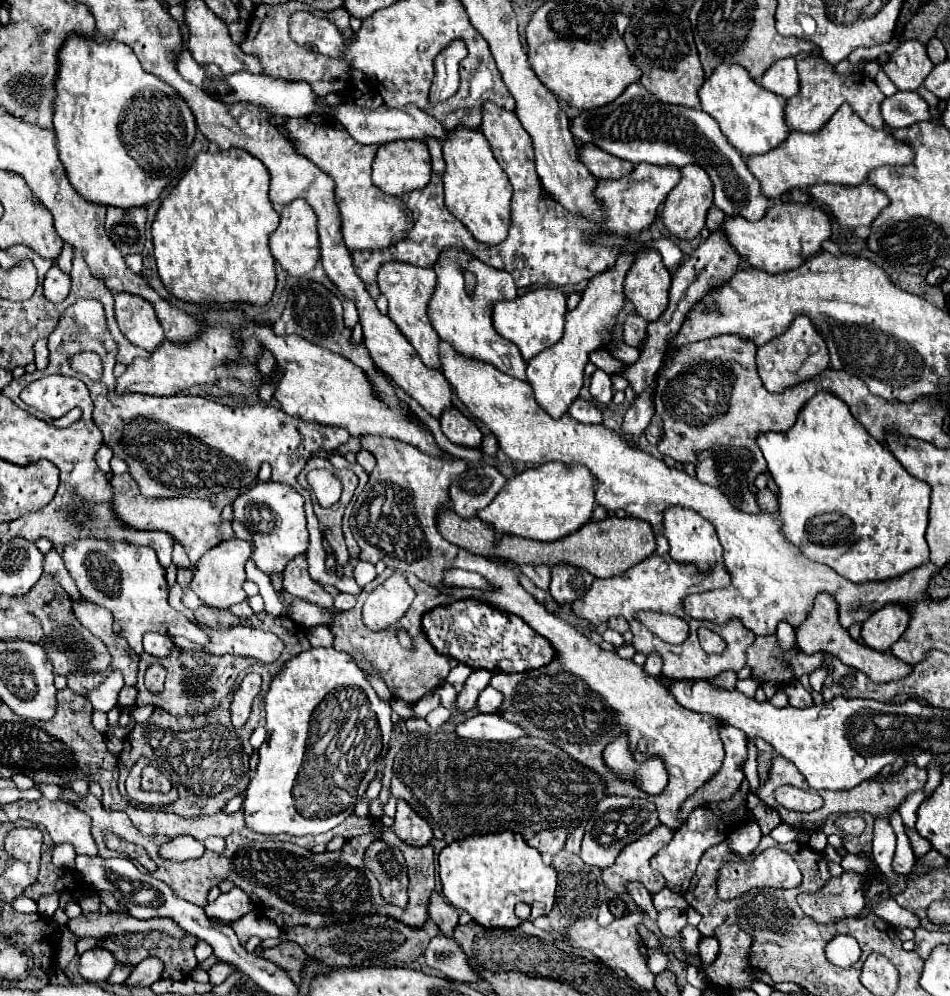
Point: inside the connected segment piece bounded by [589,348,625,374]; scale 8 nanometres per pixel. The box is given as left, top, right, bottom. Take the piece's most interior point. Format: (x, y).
(602, 359)

